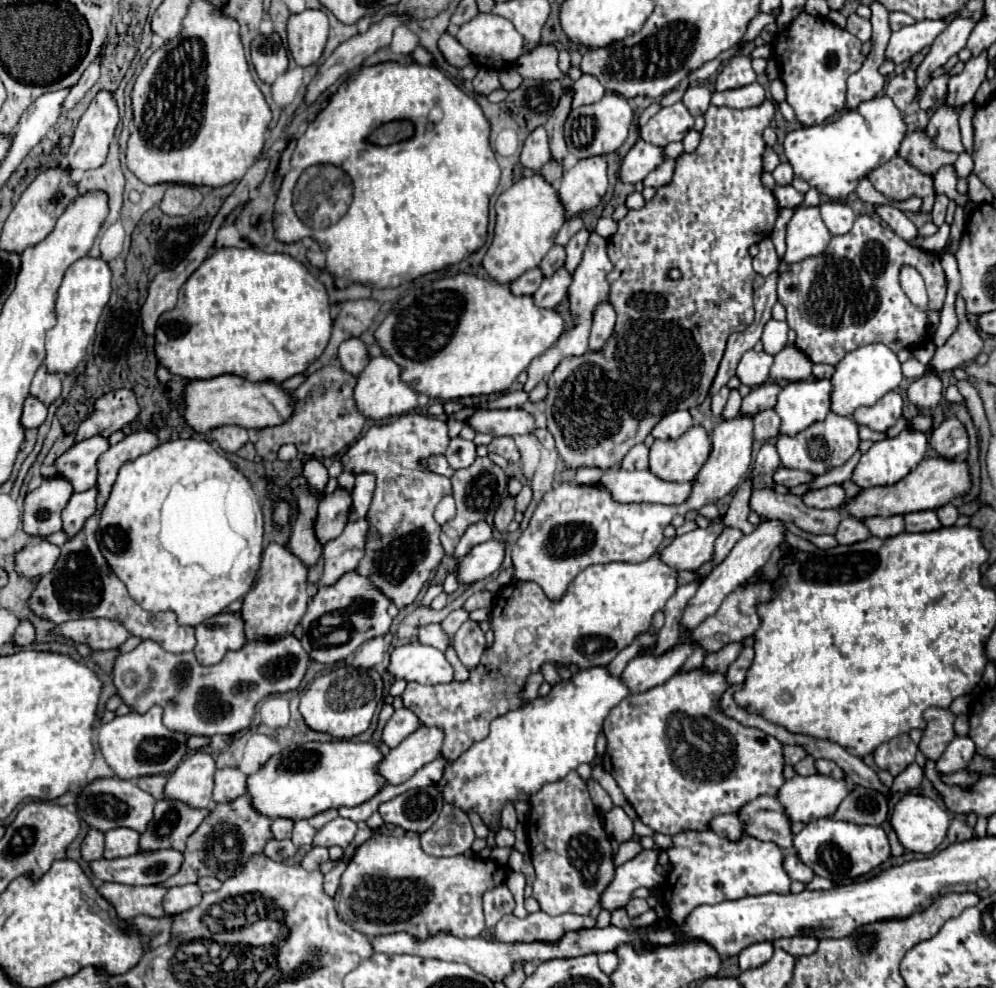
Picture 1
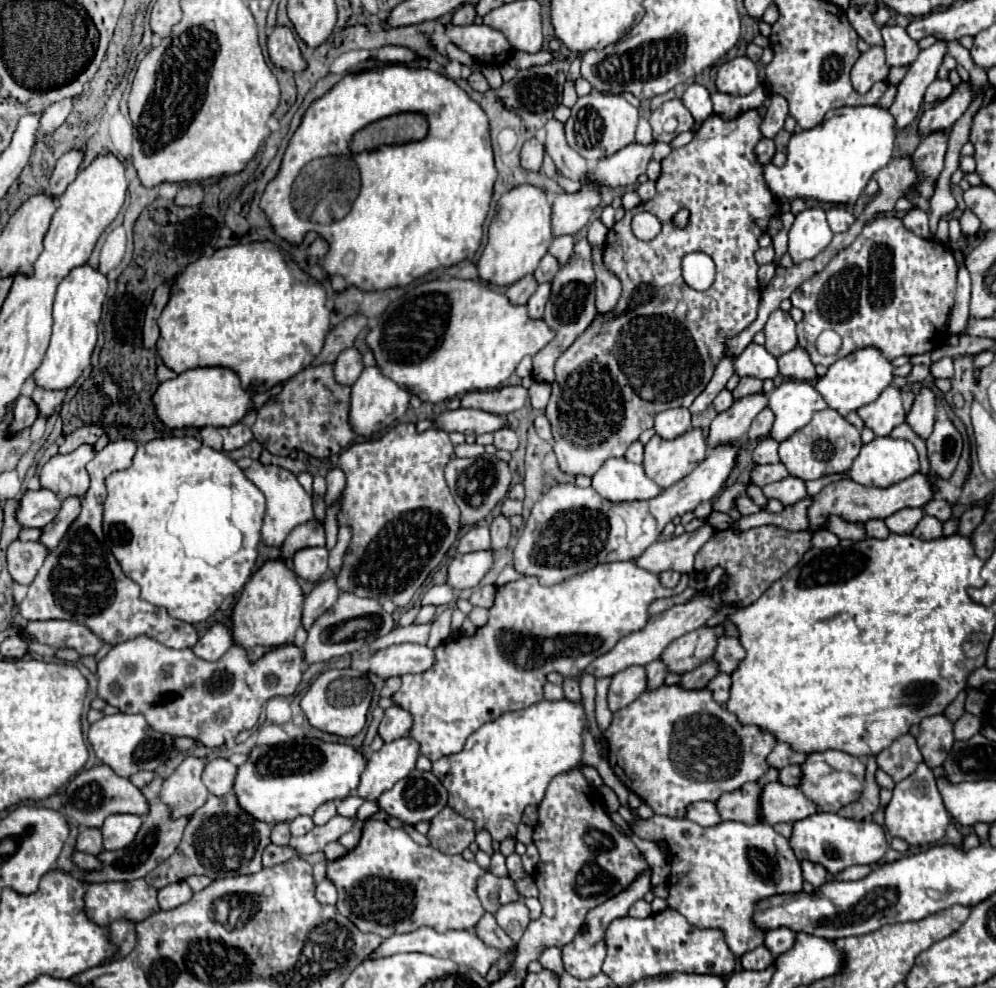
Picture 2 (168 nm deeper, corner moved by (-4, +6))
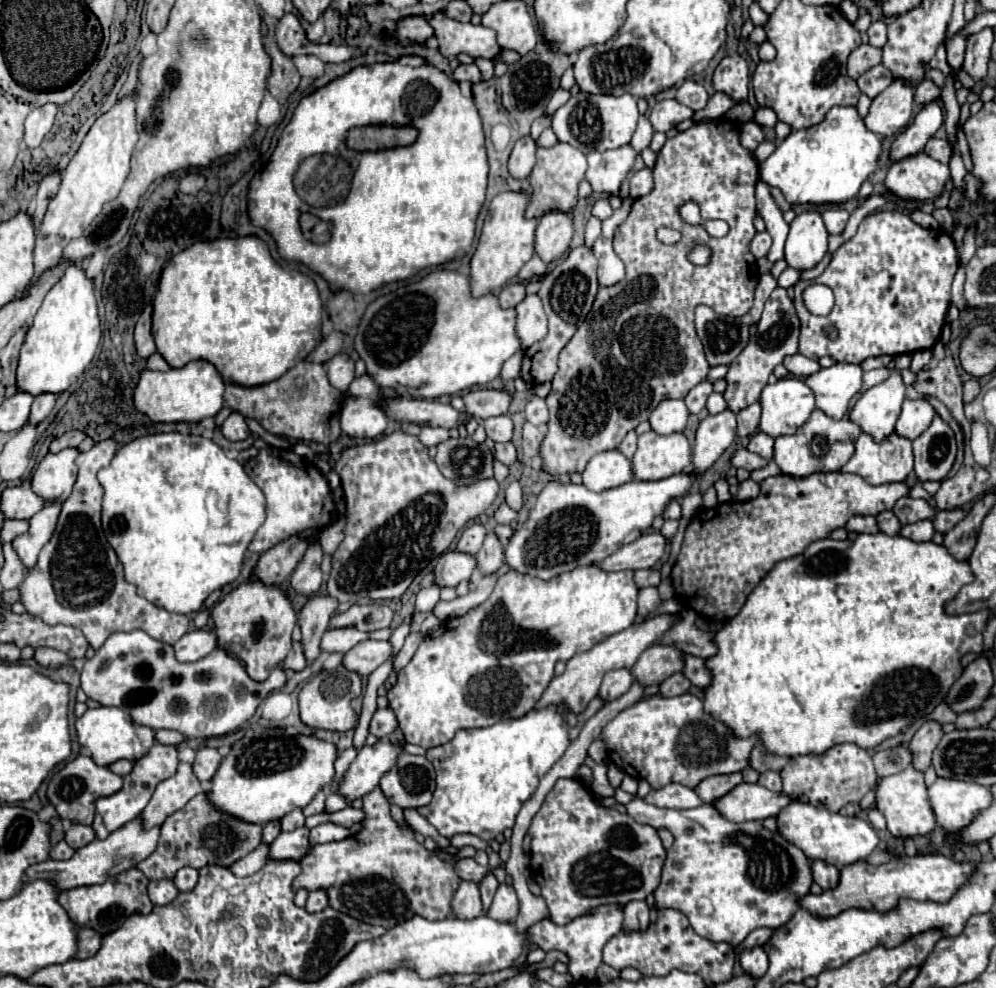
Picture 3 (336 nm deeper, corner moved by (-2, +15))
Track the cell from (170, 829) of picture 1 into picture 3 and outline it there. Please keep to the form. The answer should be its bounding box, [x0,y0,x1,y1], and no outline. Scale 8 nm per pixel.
[28,818,160,890]

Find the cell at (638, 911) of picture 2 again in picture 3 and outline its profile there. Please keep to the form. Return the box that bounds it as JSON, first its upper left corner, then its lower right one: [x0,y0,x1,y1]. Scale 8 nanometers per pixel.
[624,900,650,928]

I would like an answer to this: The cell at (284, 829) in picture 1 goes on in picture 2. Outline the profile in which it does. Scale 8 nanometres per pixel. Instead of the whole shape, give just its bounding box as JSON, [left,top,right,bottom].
[272,823,290,845]

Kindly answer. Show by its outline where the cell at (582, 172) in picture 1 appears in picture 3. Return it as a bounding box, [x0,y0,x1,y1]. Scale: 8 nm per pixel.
[536,210,574,264]

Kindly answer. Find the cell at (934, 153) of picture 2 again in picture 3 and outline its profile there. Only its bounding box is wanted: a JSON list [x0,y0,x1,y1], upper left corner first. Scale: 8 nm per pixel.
[884,152,948,200]

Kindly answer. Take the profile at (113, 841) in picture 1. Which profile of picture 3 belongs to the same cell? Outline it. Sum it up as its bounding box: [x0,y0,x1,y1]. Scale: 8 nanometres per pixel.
[92,744,178,838]

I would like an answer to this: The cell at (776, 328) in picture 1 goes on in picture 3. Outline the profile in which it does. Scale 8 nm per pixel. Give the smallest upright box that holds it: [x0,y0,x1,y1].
[724,288,800,412]

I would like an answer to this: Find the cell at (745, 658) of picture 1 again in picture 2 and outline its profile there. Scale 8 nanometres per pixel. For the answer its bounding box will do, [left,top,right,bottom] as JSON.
[714,637,744,673]

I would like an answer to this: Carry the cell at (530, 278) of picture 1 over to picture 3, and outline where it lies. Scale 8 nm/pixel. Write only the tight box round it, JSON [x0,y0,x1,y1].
[498,282,526,308]

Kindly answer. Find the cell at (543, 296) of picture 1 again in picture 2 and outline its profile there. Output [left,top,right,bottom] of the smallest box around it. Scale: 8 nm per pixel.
[526,283,550,319]

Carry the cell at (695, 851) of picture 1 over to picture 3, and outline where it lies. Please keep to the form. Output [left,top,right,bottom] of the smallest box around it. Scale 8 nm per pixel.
[626,796,810,948]

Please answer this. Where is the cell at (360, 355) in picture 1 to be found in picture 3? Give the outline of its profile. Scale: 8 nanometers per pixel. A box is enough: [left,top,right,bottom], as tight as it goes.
[326,352,354,392]

